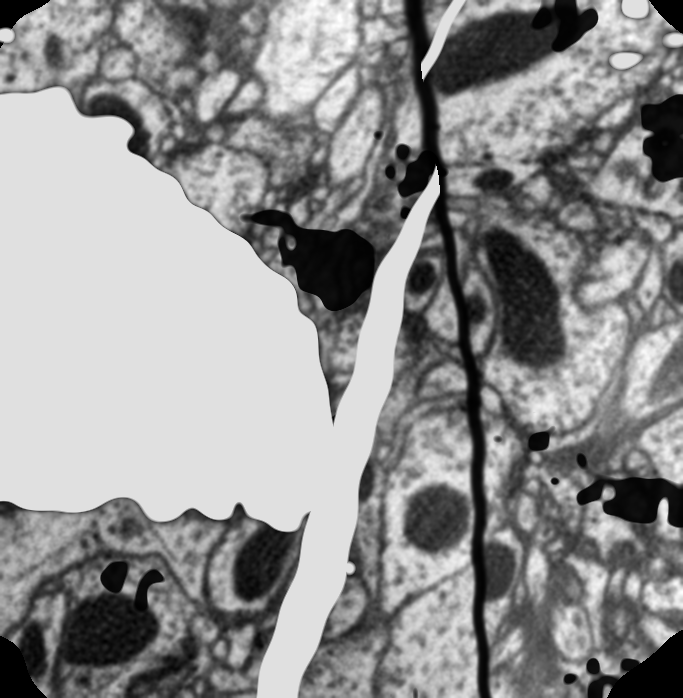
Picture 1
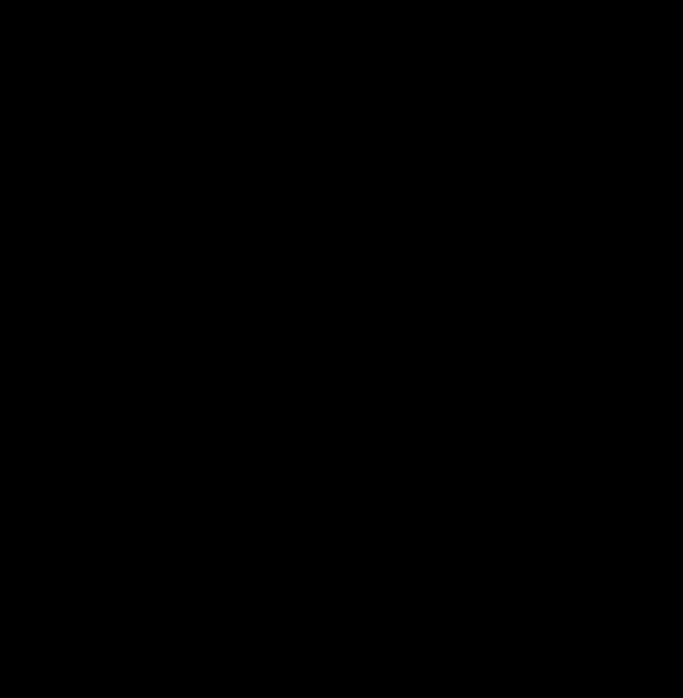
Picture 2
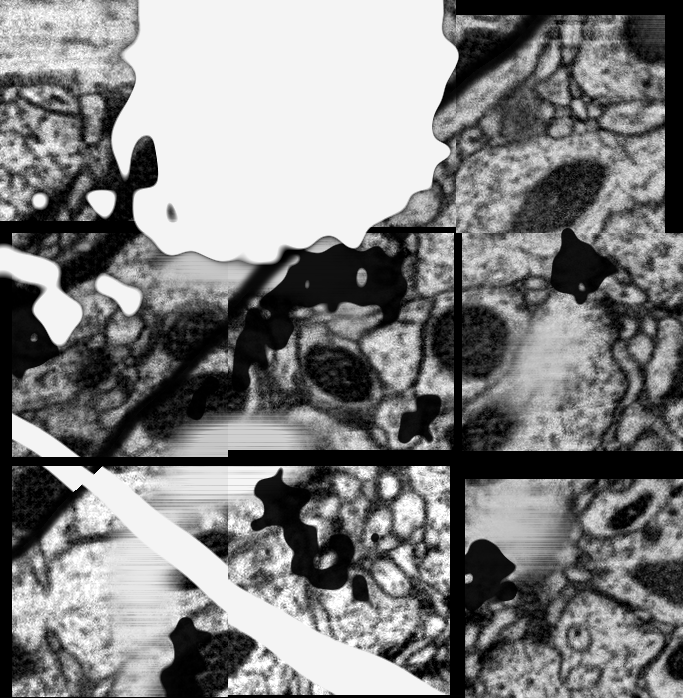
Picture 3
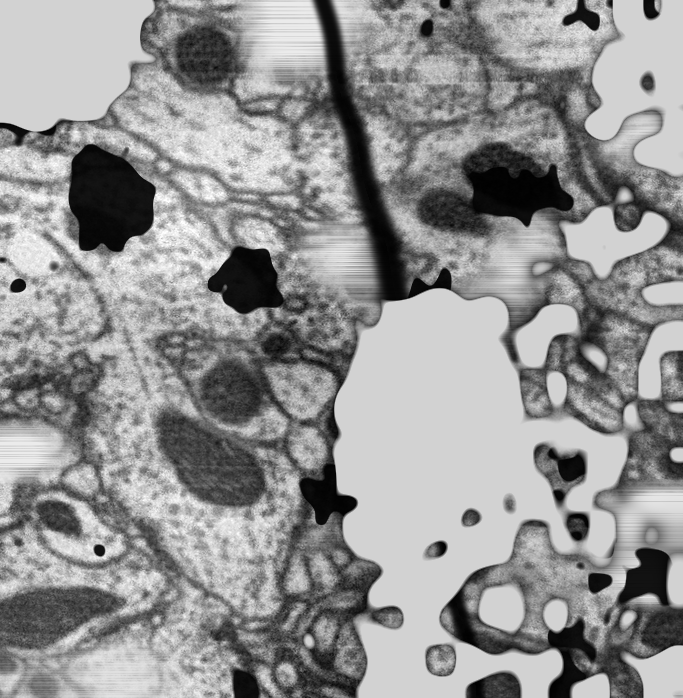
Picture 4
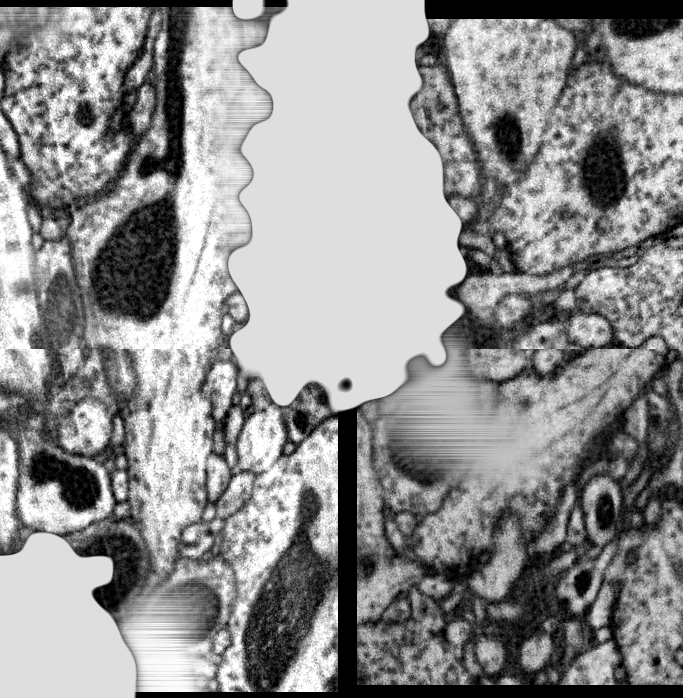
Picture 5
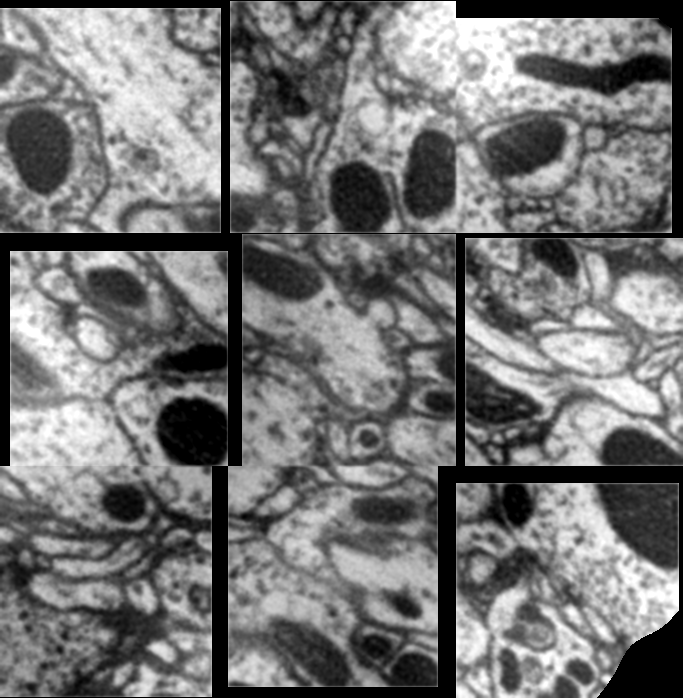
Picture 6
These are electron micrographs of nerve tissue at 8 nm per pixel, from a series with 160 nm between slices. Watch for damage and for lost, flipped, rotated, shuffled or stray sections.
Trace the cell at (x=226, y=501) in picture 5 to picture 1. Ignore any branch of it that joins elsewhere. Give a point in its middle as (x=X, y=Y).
(x=333, y=104)

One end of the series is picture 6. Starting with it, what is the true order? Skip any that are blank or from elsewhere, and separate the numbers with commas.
6, 1, 4, 3, 5

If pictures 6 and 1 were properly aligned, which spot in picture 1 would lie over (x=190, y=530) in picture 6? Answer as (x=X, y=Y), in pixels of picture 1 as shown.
(x=526, y=503)

